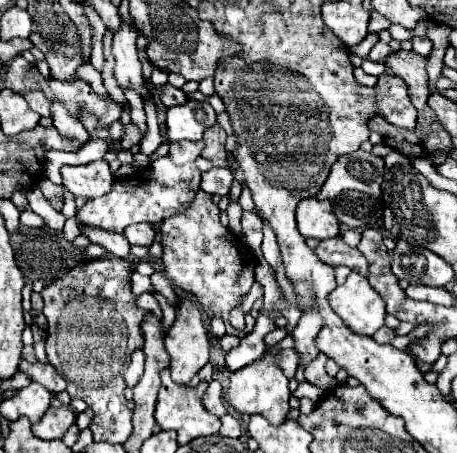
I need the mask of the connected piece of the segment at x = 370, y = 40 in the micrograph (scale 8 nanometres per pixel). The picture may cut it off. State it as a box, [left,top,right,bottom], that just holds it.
[348,33,379,59]

